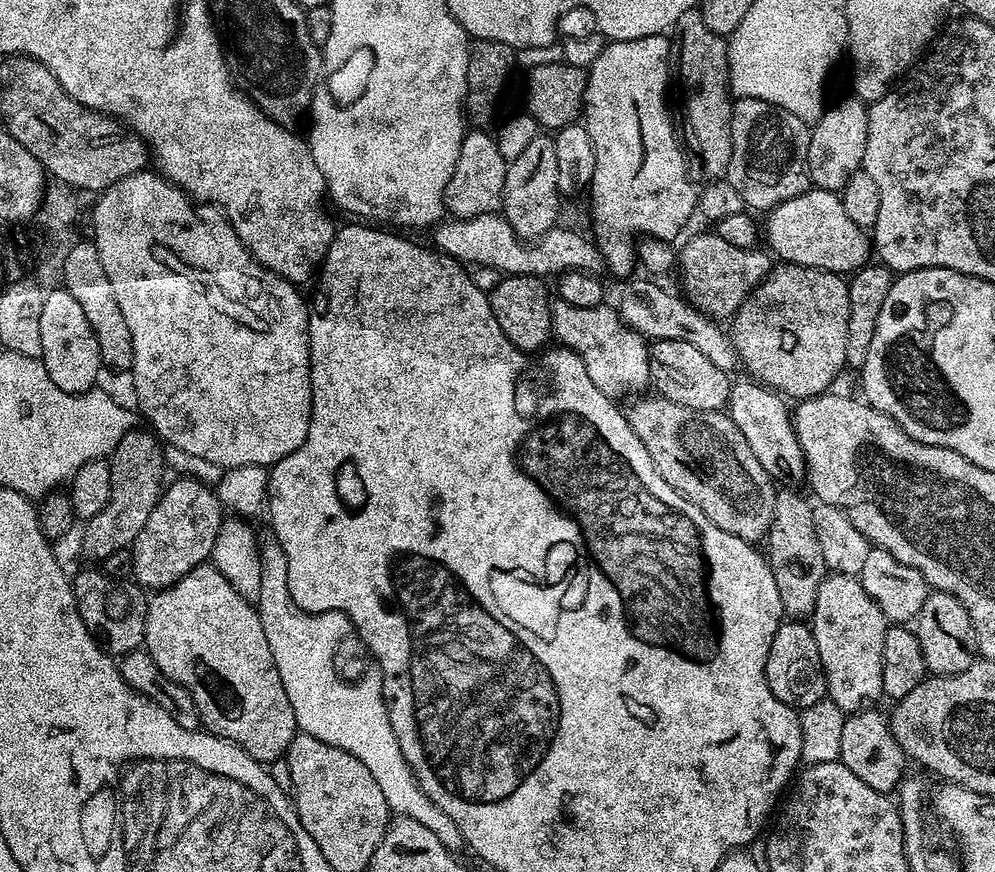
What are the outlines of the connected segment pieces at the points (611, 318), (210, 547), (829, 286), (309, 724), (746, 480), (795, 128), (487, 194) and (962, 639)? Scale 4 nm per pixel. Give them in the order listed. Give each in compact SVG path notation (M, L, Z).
M559 298L551 301L551 335L560 340L559 343L570 349L578 358L582 358L582 366L586 366L586 374L590 374L594 386L602 390L602 394L613 398L621 398L627 392L640 394L649 387L652 375L648 366L648 344L644 337L633 332L623 320L615 307L608 308L607 303L602 303L597 308L594 306L570 306L570 302Z
M176 480L170 484L161 491L160 500L130 549L131 579L145 590L174 586L190 570L205 563L212 555L220 529L222 505L209 485L207 488L200 480Z
M780 262L773 267L767 278L759 284L742 302L742 306L737 310L736 315L731 317L732 332L730 328L730 339L736 359L741 369L745 368L749 372L751 379L755 383L762 384L766 388L772 389L773 392L780 393L781 397L787 398L792 402L809 400L811 396L823 396L829 391L828 388L836 380L836 375L840 371L845 371L848 359L846 358L846 326L850 326L850 294L848 293L848 280L839 272L827 272L821 268L811 268L801 264L789 264Z
M271 534L265 536L265 540L263 537L260 544L262 586L258 599L258 611L262 630L266 630L266 642L270 642L270 654L274 654L274 666L278 666L278 678L282 678L282 690L286 690L286 698L290 698L290 706L294 710L297 729L330 746L338 746L338 750L346 750L346 754L354 754L354 758L358 758L358 762L362 762L362 766L370 770L374 782L378 782L388 803L389 813L414 818L414 822L422 822L422 826L426 826L426 830L433 832L438 842L442 842L442 846L459 853L465 847L462 830L458 830L450 814L438 810L438 806L430 802L430 798L416 781L416 775L402 758L398 738L394 738L394 730L390 726L390 718L384 705L384 683L380 667L372 659L368 647L362 643L356 628L346 614L341 612L309 614L290 606L286 554L275 536Z
M651 395L633 399L636 401L626 408L626 415L660 477L678 495L698 506L718 530L749 542L763 541L774 518L777 489L772 488L773 477L762 470L762 462L754 458L754 450L746 446L742 430L734 426L727 411L690 410Z
M739 98L732 105L732 153L726 179L749 208L771 210L808 191L808 151L812 133L802 118L756 98Z
M484 130L469 131L461 144L454 174L446 186L445 209L457 220L470 220L475 216L495 213L502 204L507 169L508 161L502 158L498 150L495 135Z
M929 591L922 610L918 610L914 621L918 646L922 646L925 669L933 676L953 676L966 670L978 658L976 631L970 622L970 614L958 598L952 594Z

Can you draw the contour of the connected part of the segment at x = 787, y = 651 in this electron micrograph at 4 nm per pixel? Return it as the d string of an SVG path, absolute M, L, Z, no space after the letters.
M781 622L778 626L778 630L774 634L774 642L770 642L770 654L766 654L766 682L770 686L770 690L774 694L774 698L778 698L784 704L790 704L797 710L803 710L810 706L814 706L815 703L822 699L825 699L828 687L826 686L826 678L824 677L824 671L822 670L822 658L818 654L818 642L814 642L814 634L811 627L804 622Z

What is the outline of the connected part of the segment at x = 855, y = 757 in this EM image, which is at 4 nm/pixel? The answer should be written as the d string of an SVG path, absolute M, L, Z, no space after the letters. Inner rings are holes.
M869 706L863 712L851 713L845 719L842 726L839 761L846 765L856 777L862 778L862 782L866 782L866 786L870 786L870 790L892 794L899 789L905 779L906 757L902 746L898 746L898 742L894 738L889 717L885 713L883 716L882 713L875 712L876 710L875 707Z

